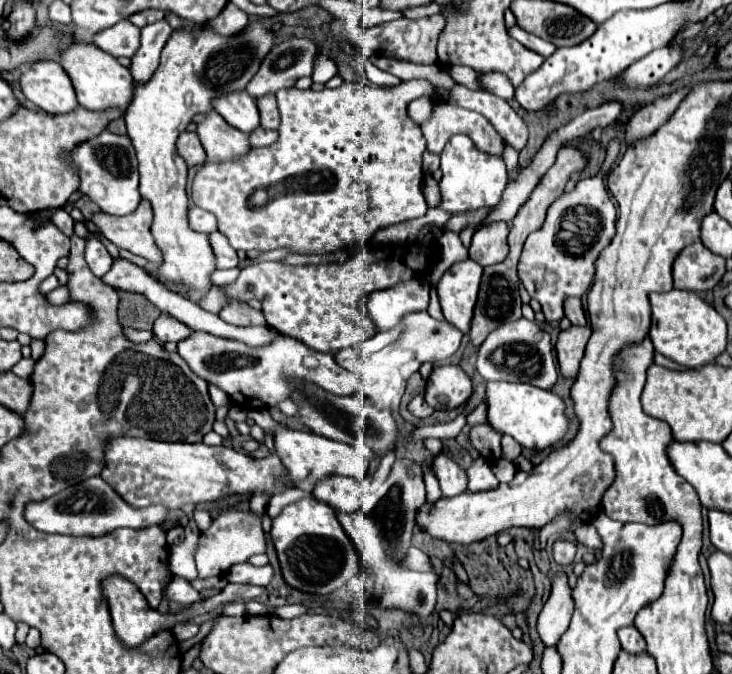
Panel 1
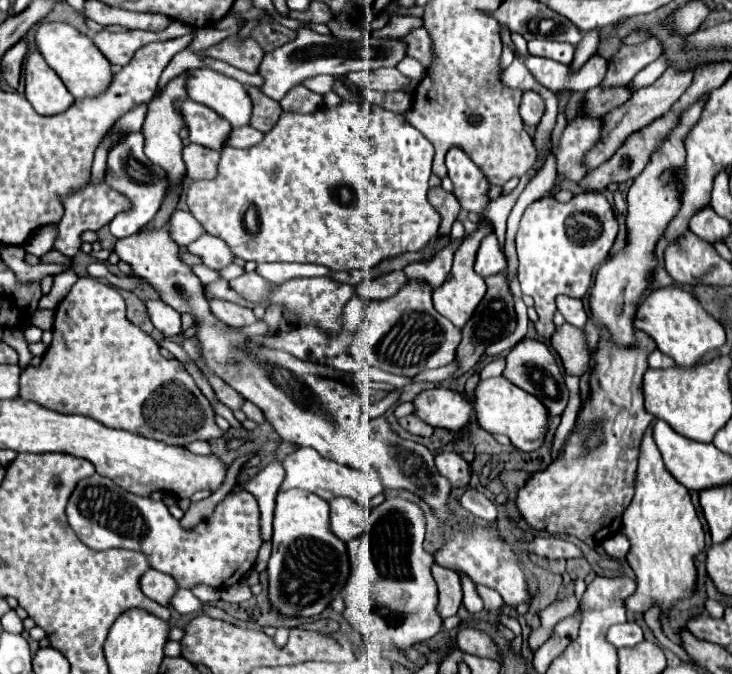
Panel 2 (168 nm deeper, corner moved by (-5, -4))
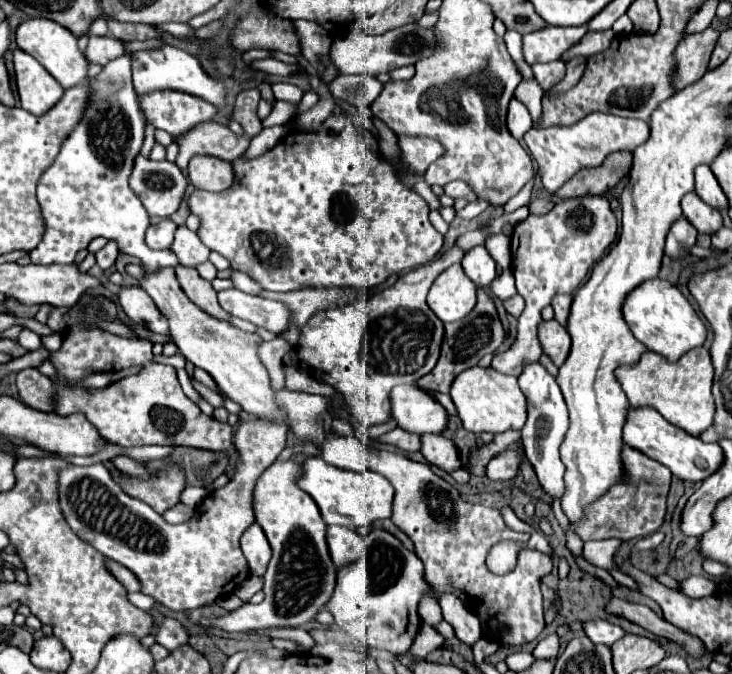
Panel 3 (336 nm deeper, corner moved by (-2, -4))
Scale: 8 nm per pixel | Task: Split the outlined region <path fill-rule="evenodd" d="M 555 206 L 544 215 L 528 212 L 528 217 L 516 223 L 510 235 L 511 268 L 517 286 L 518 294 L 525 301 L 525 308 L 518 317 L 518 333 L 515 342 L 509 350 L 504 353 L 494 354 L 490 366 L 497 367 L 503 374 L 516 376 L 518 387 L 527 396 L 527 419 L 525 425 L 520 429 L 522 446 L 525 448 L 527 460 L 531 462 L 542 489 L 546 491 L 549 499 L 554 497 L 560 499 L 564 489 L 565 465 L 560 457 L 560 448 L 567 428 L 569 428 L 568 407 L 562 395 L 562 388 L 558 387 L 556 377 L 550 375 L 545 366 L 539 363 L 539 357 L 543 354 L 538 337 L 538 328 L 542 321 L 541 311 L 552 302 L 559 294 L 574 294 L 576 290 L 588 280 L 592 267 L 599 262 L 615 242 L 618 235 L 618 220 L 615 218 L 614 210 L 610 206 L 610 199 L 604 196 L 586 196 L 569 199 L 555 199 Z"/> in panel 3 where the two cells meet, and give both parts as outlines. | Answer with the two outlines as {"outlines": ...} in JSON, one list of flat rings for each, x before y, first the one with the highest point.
{"outlines":[[[586,196,569,199,555,199,555,206,544,215,528,212,528,217,516,223,510,235,511,268,518,294,525,301,525,308,518,317,518,333,515,342,504,353,494,354,490,366,497,367,503,374,519,376,522,364,538,360,543,354,538,337,538,328,542,321,541,311,559,294,574,294,588,280,592,267,599,262,615,242,618,235,618,220,610,206,610,199,604,196]],[[532,360,522,364,522,371,516,376,518,387,527,396,527,419,520,429,522,446,525,448,527,460,531,462,542,489,546,491,549,499,560,499,564,489,565,465,560,457,560,448,567,428,569,428,568,407,562,395,562,388,558,387,556,377,550,375,539,360]]]}

